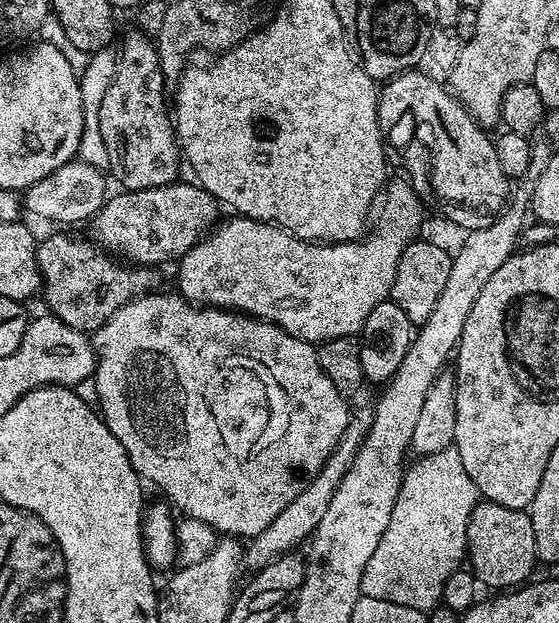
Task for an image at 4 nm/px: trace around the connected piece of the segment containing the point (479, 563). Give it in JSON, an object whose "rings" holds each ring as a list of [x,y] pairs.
{"rings":[[[478,499],[475,510],[471,510],[471,522],[467,522],[467,564],[478,585],[493,590],[513,590],[530,579],[533,567],[538,567],[537,547],[535,546],[535,526],[528,511],[511,506],[499,506],[499,502]]]}

